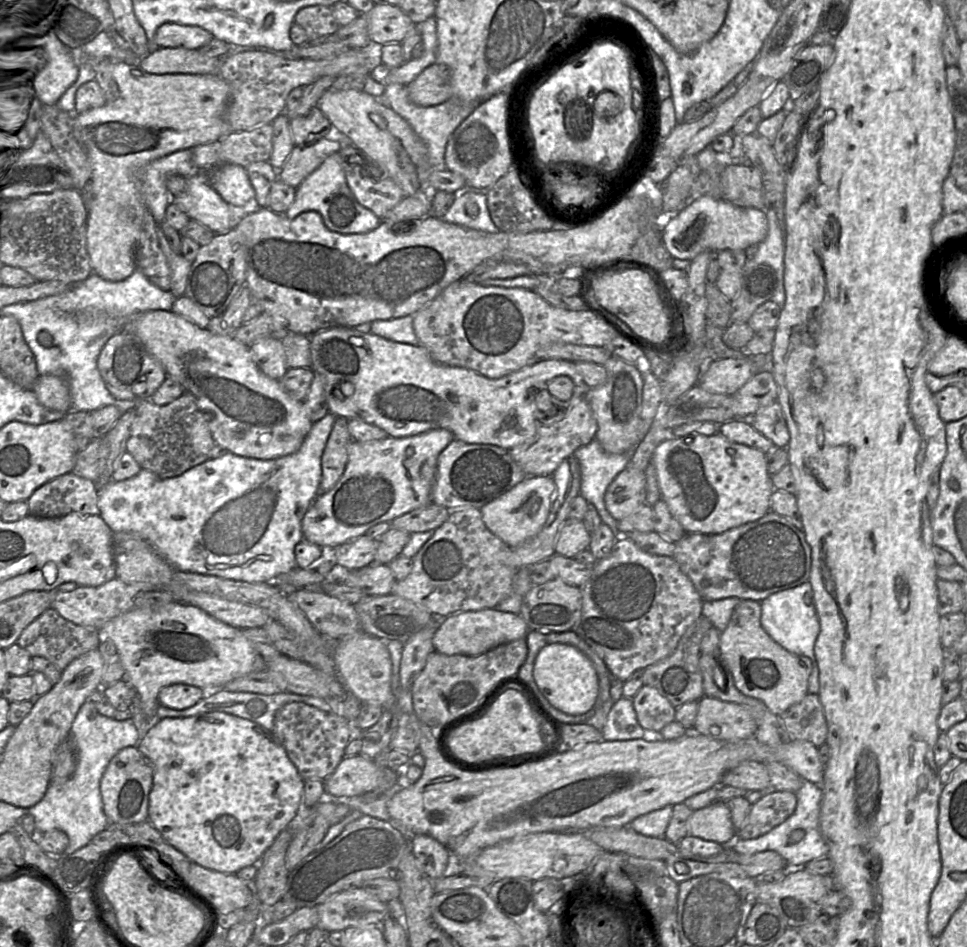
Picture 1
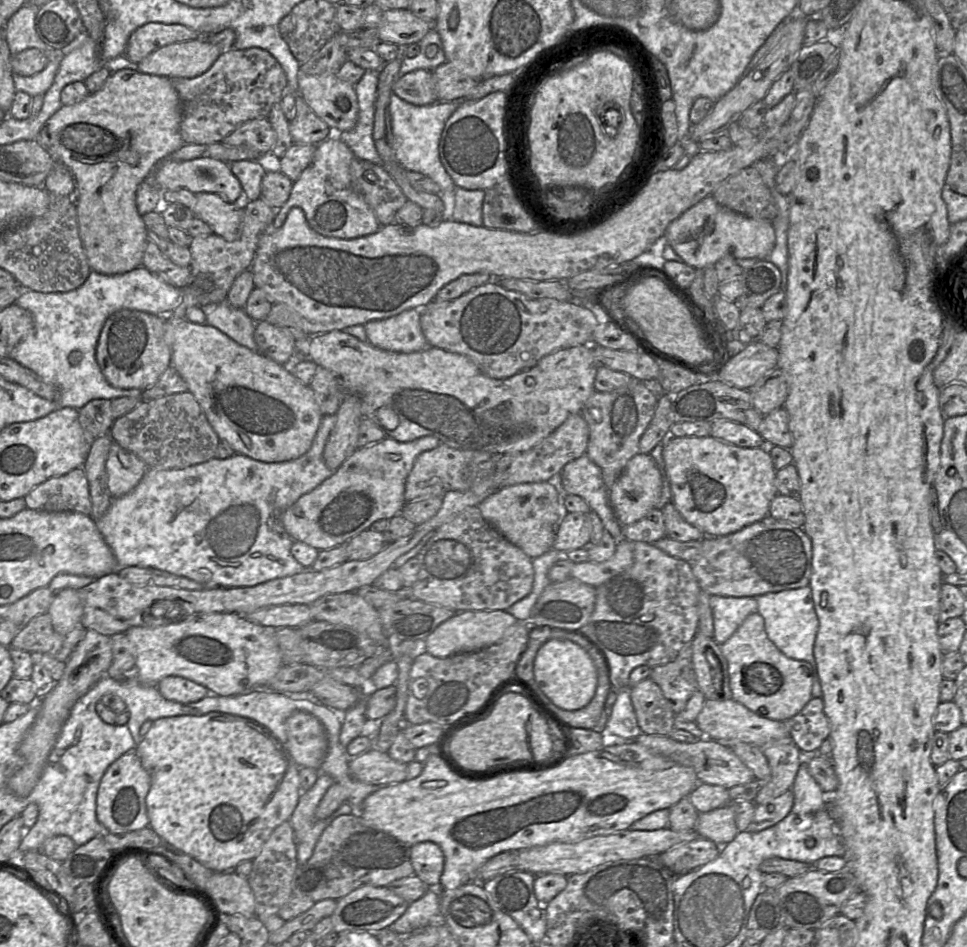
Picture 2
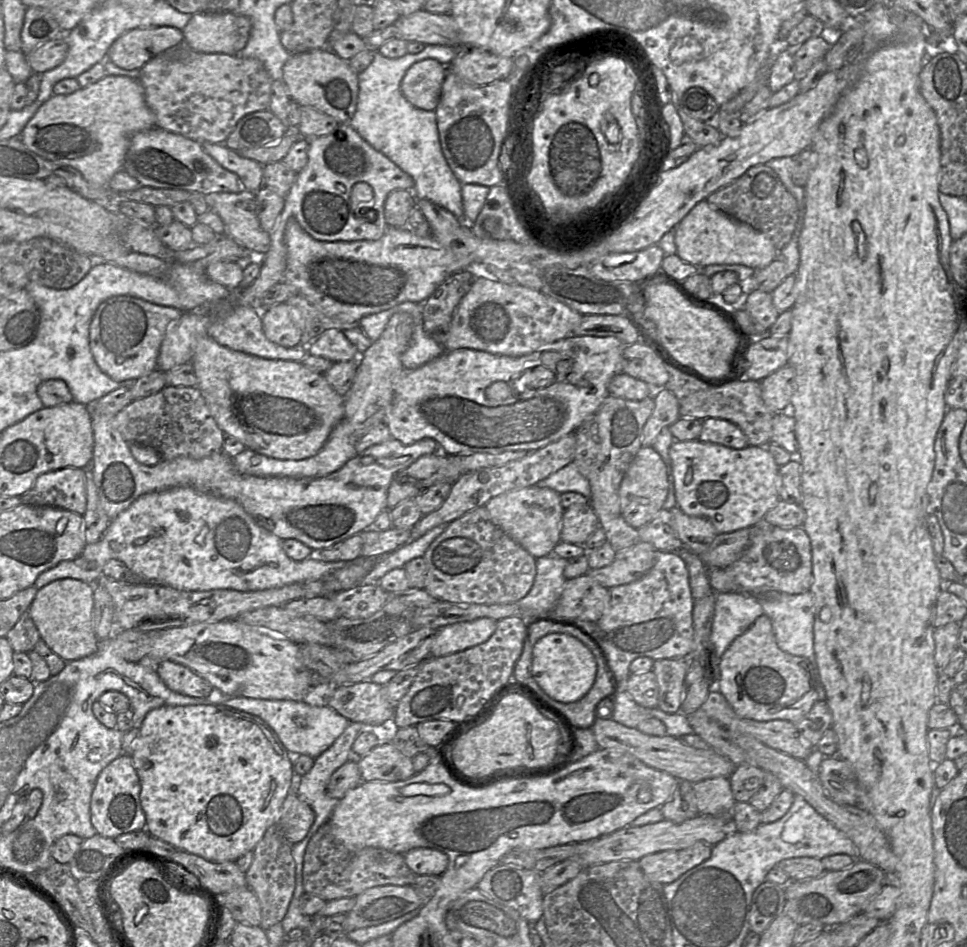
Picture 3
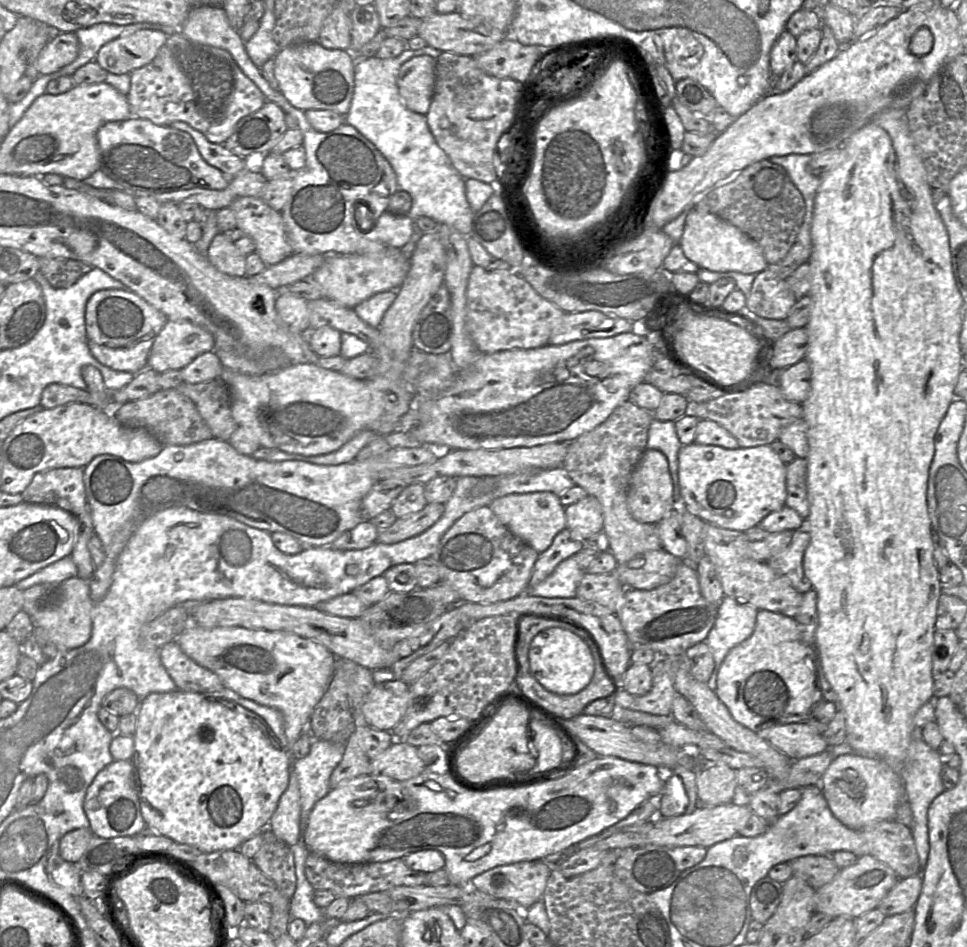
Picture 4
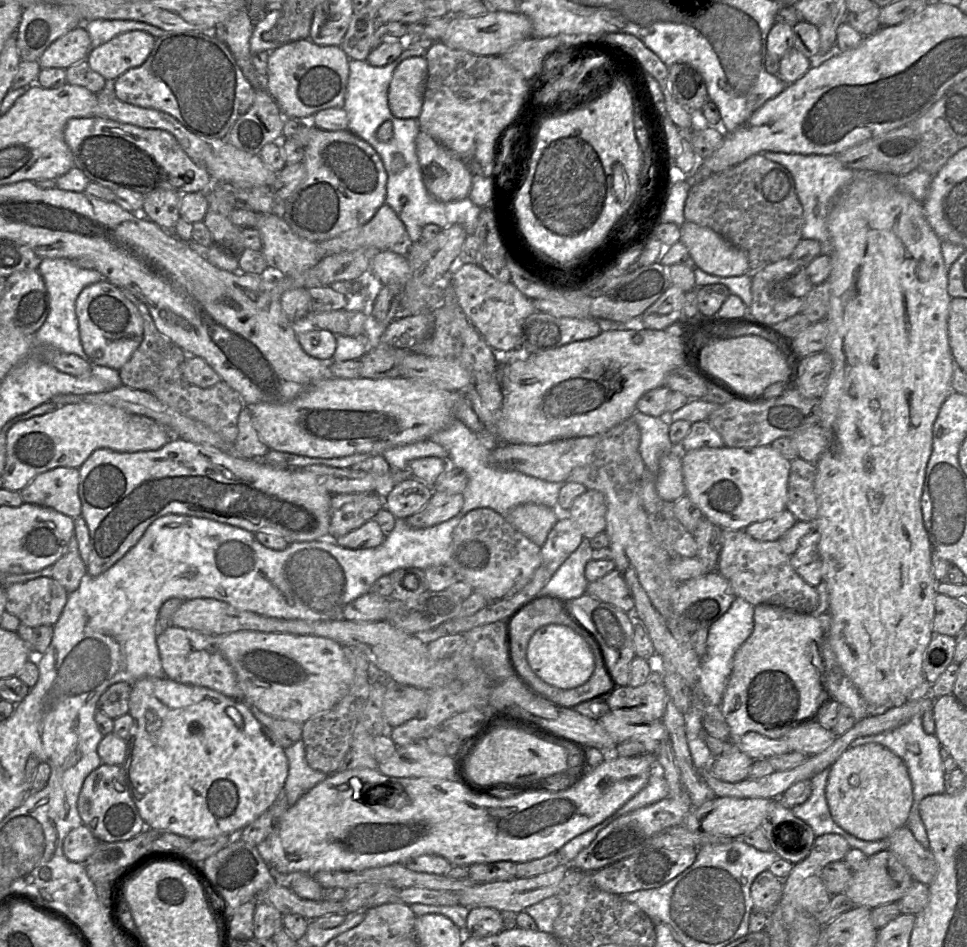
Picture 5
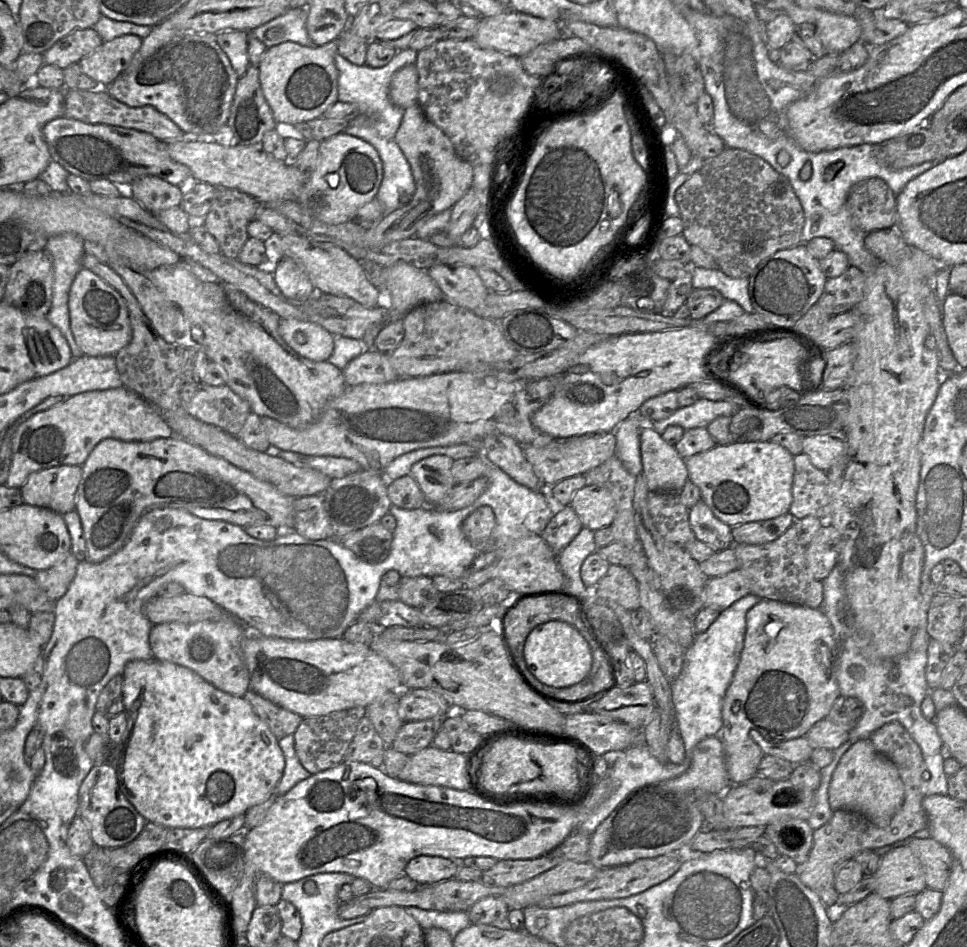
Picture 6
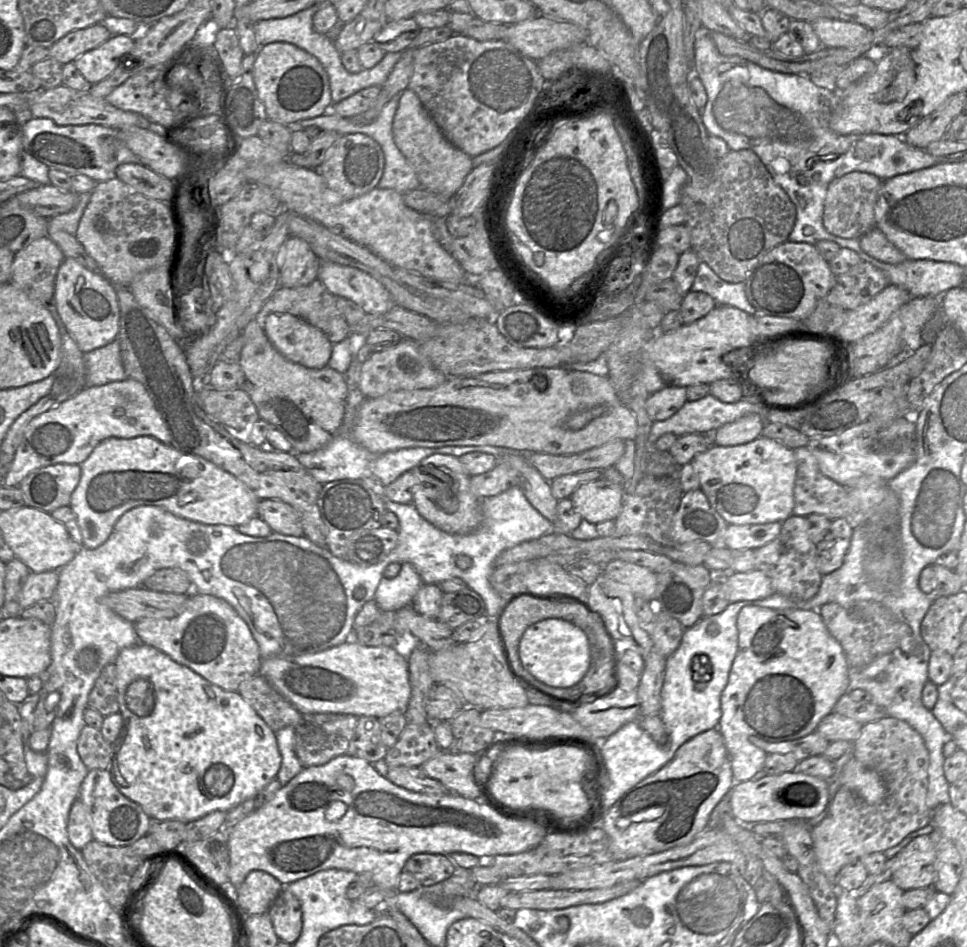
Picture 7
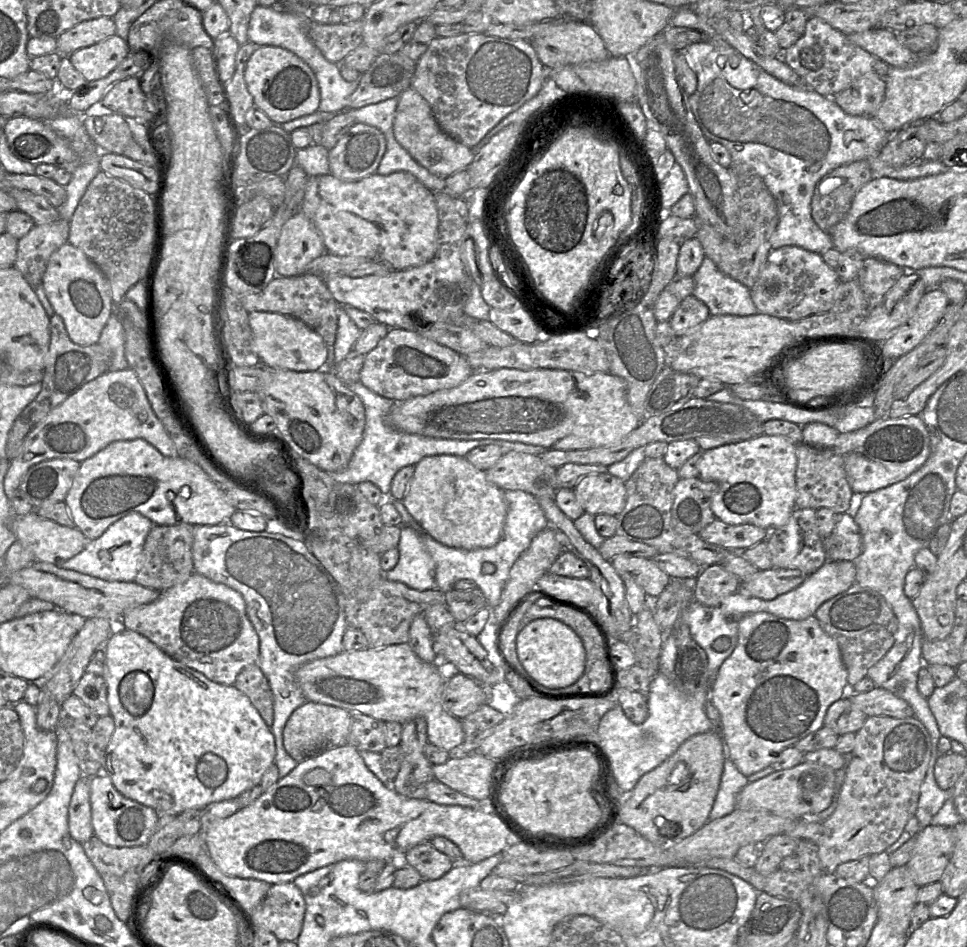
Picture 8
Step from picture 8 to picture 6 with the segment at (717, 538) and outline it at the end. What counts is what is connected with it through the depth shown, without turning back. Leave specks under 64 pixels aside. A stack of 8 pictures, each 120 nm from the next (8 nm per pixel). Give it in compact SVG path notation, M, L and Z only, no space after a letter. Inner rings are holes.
M788 512L778 517L739 524L732 527L733 542L763 544L779 538L796 519Z

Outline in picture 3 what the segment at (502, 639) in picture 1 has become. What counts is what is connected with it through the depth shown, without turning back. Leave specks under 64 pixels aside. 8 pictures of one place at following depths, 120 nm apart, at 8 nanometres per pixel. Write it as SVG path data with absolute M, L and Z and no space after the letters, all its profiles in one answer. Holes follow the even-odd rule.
M483 617L447 625L438 630L430 656L446 656L479 645L495 632L496 623L494 619Z

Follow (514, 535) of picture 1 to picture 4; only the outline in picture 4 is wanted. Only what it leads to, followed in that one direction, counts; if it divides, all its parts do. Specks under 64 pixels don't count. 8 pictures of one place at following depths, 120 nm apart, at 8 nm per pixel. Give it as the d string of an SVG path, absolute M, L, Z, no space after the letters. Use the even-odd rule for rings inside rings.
M551 492L508 494L493 500L488 506L512 534L530 545L538 553L551 545L554 537L566 528L565 507Z

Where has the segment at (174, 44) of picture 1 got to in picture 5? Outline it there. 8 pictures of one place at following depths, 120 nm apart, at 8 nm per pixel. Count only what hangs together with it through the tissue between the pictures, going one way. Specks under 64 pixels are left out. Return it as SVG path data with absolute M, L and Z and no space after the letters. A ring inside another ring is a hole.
M129 31L92 49L86 60L105 80L116 80L129 69L141 66L155 41L156 38L147 32Z

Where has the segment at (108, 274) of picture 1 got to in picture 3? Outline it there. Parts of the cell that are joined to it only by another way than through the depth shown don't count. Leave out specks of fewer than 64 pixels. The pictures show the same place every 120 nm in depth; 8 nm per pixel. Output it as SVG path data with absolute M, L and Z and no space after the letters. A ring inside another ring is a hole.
M105 75L96 83L81 87L74 93L53 94L39 107L18 137L33 153L46 160L74 168L92 186L101 188L108 187L114 174L123 170L131 137L155 126L155 115L145 102L139 81L127 76Z

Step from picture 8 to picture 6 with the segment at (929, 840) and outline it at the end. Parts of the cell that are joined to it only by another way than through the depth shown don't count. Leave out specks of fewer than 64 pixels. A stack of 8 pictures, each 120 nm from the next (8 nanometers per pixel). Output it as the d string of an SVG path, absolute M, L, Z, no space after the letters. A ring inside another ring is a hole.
M908 845L895 848L882 856L872 877L874 892L887 900L903 895L917 895L927 888L922 864Z

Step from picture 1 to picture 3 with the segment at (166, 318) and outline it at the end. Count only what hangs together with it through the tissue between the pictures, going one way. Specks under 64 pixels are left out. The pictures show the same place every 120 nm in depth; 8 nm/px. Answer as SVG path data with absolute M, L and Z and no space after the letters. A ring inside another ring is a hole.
M206 335L198 341L190 362L194 367L195 375L197 377L197 388L201 392L212 417L219 428L226 436L238 439L246 448L250 448L259 454L285 460L301 460L312 457L324 446L334 426L344 418L345 397L338 394L332 388L324 374L311 371L302 363L302 361L267 359L250 355L245 352L235 351L218 344L211 337Z

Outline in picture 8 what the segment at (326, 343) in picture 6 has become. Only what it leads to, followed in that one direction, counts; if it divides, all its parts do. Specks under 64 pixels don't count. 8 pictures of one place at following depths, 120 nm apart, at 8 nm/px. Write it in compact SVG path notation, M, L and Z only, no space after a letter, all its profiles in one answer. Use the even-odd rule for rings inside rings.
M273 312L249 313L253 335L253 350L261 364L273 369L309 372L323 370L328 357L328 345L321 335L299 319Z

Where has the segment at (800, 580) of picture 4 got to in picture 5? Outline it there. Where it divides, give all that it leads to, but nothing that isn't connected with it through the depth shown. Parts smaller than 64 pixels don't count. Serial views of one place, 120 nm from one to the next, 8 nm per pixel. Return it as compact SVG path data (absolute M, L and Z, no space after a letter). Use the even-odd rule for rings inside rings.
M814 528L801 539L798 548L791 555L791 563L796 572L814 587L823 580L819 541L820 533Z

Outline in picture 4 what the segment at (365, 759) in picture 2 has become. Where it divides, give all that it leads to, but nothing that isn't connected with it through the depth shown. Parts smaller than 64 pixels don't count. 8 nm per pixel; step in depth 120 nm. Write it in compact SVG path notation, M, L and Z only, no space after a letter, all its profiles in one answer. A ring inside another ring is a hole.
M395 740L389 748L370 760L371 774L387 776L397 781L405 781L426 770L418 755L418 748L405 741Z

